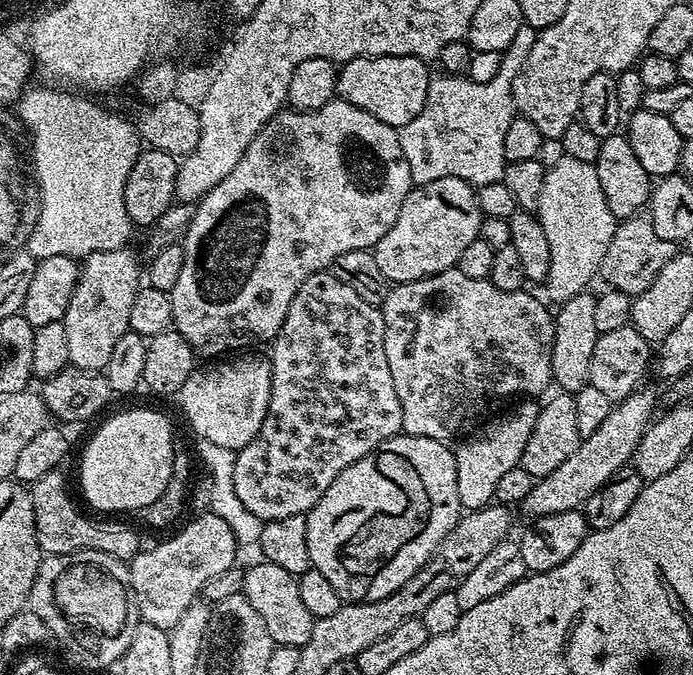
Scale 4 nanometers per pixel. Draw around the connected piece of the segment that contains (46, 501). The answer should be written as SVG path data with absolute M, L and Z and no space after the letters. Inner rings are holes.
M63 471L42 474L30 486L34 502L34 522L36 537L40 543L41 553L57 556L58 554L74 554L86 550L98 550L102 554L110 554L119 560L130 562L142 550L140 536L128 524L111 524L111 519L96 518L91 520L76 509L72 496L68 493L68 480Z

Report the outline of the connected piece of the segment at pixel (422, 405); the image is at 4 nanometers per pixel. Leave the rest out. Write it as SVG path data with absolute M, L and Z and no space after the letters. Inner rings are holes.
M457 267L448 268L433 276L427 276L414 282L406 282L389 287L382 311L384 314L384 345L386 346L386 362L390 362L390 378L394 378L394 391L398 394L398 402L402 402L402 432L405 436L418 438L434 438L445 442L452 439L487 406L491 400L504 400L507 396L520 395L520 398L540 398L549 391L552 379L552 351L554 350L554 326L556 325L549 305L539 295L531 296L528 290L507 292L498 290L489 280L466 278Z

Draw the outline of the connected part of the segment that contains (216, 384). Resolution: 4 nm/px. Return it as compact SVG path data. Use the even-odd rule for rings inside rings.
M240 354L237 360L228 360L232 358L220 358L215 362L208 362L208 364L203 368L203 366L197 366L193 368L190 378L186 378L186 382L182 386L182 390L178 393L178 401L180 400L180 408L184 411L184 416L188 419L188 424L197 432L197 437L200 440L205 440L206 442L214 442L214 446L226 446L233 450L239 450L248 445L254 437L260 435L260 427L262 422L266 418L268 413L268 403L270 402L270 394L272 393L272 361L271 359L265 358L264 360L260 356L244 356L248 354Z

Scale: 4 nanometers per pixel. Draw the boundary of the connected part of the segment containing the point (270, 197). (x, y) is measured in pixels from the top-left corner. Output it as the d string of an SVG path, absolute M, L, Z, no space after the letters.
M339 98L326 102L326 106L322 106L316 112L275 112L264 123L262 130L254 134L254 140L250 142L250 146L246 146L246 154L242 154L238 166L234 166L234 170L230 170L230 174L226 174L226 178L222 178L222 182L218 182L218 186L214 186L214 190L207 192L195 205L192 220L182 237L182 270L178 273L178 282L174 282L174 290L170 293L174 306L172 323L175 331L180 332L182 338L186 338L186 342L190 342L193 352L201 357L208 356L204 358L223 357L231 353L228 352L231 348L247 349L244 347L255 340L275 340L286 318L286 310L290 302L294 302L294 294L298 294L302 282L306 282L310 274L331 269L332 263L342 254L346 254L346 250L371 249L376 245L378 238L382 238L382 234L386 234L386 230L394 226L394 218L398 218L398 210L402 210L402 202L413 186L410 166L406 166L406 154L402 154L399 131L386 122L378 122L374 114L366 114L366 110L358 110L358 106Z

